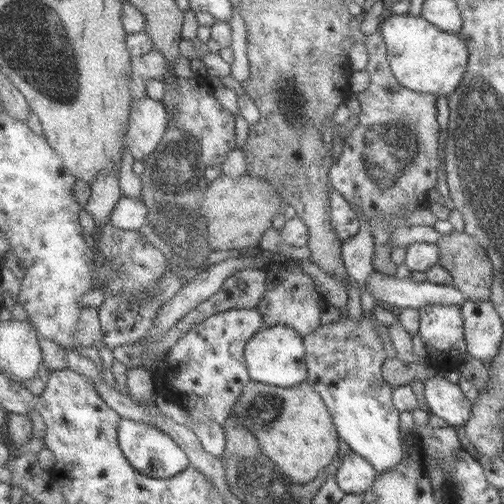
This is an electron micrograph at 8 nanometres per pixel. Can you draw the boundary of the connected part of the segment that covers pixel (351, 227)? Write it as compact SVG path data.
M337 189L331 190L332 224L342 241L361 230L361 216Z

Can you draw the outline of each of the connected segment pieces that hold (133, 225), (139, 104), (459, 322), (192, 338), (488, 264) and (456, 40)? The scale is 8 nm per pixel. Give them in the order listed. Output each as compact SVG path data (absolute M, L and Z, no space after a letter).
M122 196L111 214L111 222L123 230L139 231L148 224L149 207L142 198Z
M148 96L134 98L131 102L124 153L129 152L133 160L145 162L160 146L170 120L170 112L163 102Z
M433 304L419 309L421 312L420 336L426 348L429 362L435 362L437 368L460 368L465 364L465 353L468 352L468 344L465 334L465 316L461 306L443 306Z
M253 307L252 309L233 309L227 312L217 313L207 318L203 322L195 325L164 358L165 380L167 384L175 390L178 405L187 413L191 421L199 419L209 419L209 421L219 422L222 425L226 422L233 411L233 407L243 394L243 389L251 376L248 362L245 358L247 343L264 328L263 314Z
M452 230L441 235L438 246L440 252L440 264L449 269L453 274L454 285L467 295L468 300L491 300L492 286L495 278L494 264L483 245L464 230L461 232Z
M385 14L379 26L388 46L388 60L397 80L415 92L449 97L463 81L470 63L468 45L453 32L441 30L422 15Z

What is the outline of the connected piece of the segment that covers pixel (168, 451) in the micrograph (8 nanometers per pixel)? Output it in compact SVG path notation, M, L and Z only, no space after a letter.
M122 418L119 428L119 440L124 456L128 458L129 463L142 474L152 478L169 479L184 472L190 464L188 453L169 433L161 428L137 422L127 418Z

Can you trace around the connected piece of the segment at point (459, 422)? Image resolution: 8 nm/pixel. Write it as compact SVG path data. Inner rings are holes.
M435 375L424 384L424 398L430 412L455 426L466 426L472 418L472 404L459 388L459 384L447 380L447 376Z

